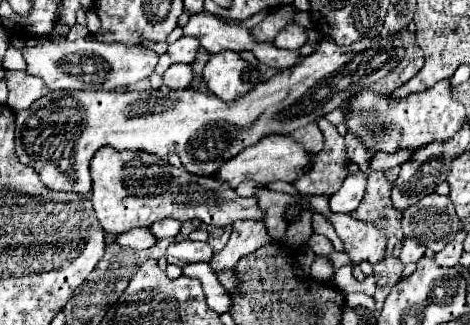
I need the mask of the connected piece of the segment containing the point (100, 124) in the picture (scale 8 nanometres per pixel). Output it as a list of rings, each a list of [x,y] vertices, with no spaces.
[[[384,35],[376,39],[362,39],[352,45],[336,45],[334,39],[322,39],[318,49],[304,57],[298,67],[290,71],[280,71],[266,83],[250,89],[246,95],[234,101],[222,101],[208,91],[196,89],[152,89],[152,91],[50,91],[44,97],[36,99],[30,109],[16,113],[16,155],[20,163],[28,163],[36,169],[42,183],[54,191],[74,191],[89,193],[92,178],[89,174],[90,159],[100,147],[114,147],[116,151],[146,151],[160,159],[166,159],[170,153],[182,159],[186,171],[212,177],[218,173],[222,163],[238,155],[244,147],[254,145],[262,135],[268,133],[292,133],[298,127],[314,123],[318,117],[336,109],[338,103],[344,103],[354,91],[366,89],[388,71],[400,65],[406,55],[406,47],[400,35]]]

